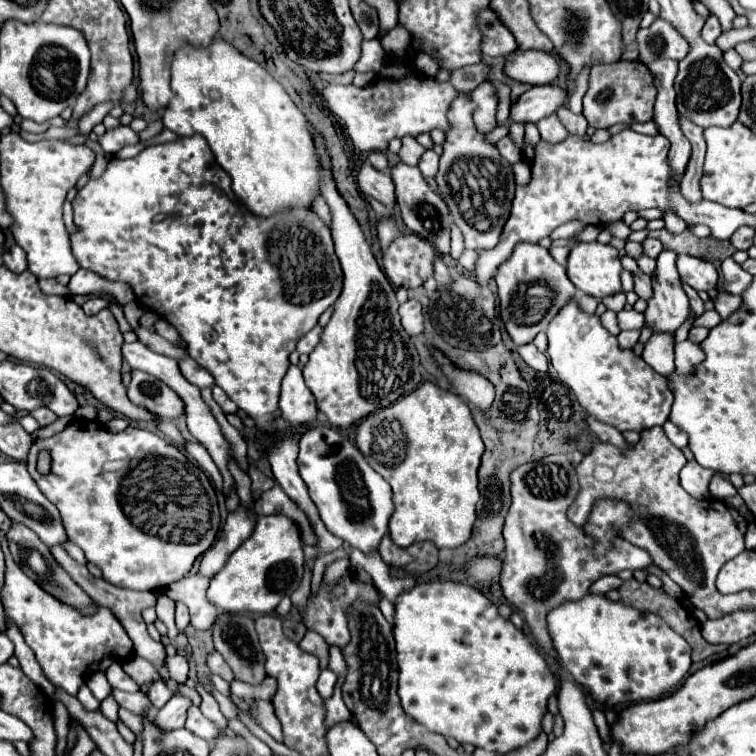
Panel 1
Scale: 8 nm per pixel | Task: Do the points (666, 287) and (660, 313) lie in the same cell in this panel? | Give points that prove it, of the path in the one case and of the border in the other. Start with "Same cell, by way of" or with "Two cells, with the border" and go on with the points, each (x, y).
Same cell, by way of (669, 302)

